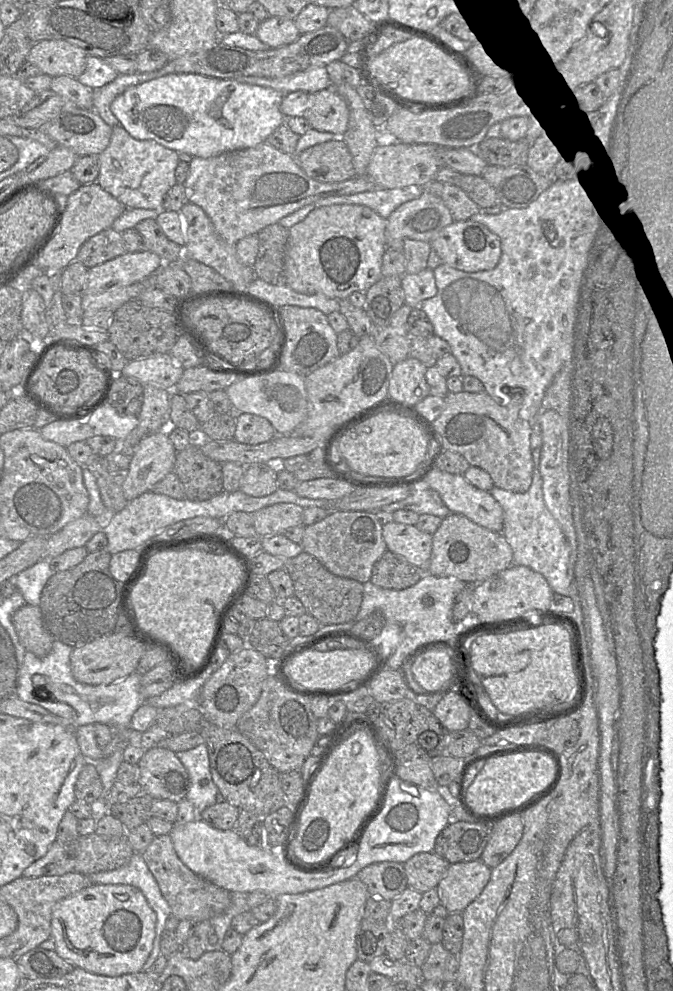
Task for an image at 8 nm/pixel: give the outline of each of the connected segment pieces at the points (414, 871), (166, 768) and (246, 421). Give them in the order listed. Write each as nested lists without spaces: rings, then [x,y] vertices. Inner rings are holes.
[[[420,852],[404,863],[407,885],[417,892],[425,893],[437,889],[446,875],[450,863],[433,852]]]
[[[150,748],[137,765],[143,794],[152,800],[175,803],[186,798],[190,786],[189,776],[175,752],[167,748]]]
[[[241,413],[235,418],[236,429],[233,439],[245,444],[260,444],[274,438],[277,433],[272,424],[265,418]]]

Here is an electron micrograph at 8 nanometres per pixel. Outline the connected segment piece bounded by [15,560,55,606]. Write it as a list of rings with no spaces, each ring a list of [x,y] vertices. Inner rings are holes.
[[[41,560],[16,575],[16,589],[23,595],[26,604],[39,606],[42,590],[54,573],[49,561]]]

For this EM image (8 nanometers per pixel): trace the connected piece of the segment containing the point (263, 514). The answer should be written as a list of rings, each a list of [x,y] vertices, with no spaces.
[[[278,503],[252,514],[252,522],[259,537],[284,534],[291,527],[302,525],[304,508],[293,503]]]

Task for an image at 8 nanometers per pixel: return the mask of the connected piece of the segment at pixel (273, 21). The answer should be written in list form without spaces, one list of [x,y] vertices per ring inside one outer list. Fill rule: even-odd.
[[[269,17],[259,23],[256,37],[270,48],[293,43],[301,35],[292,19]]]

